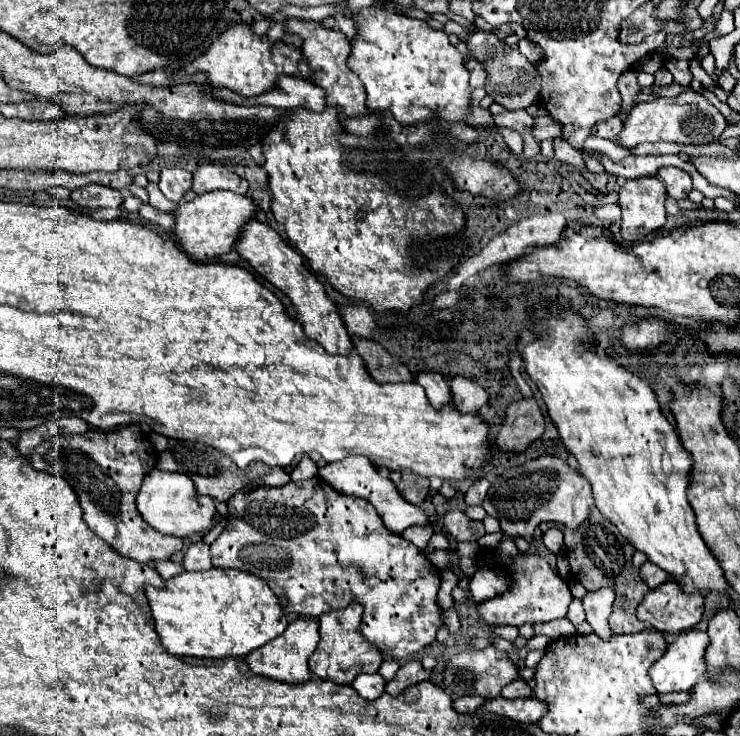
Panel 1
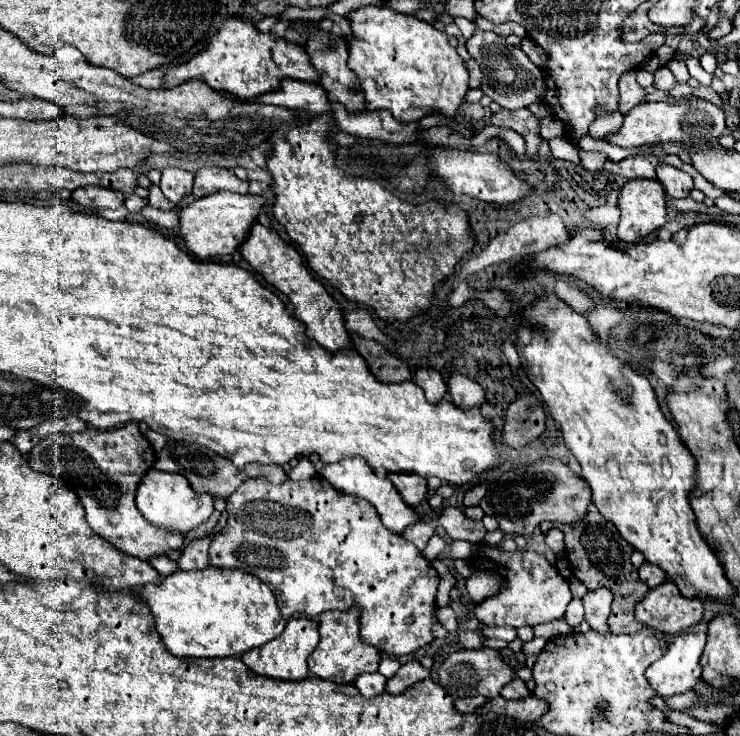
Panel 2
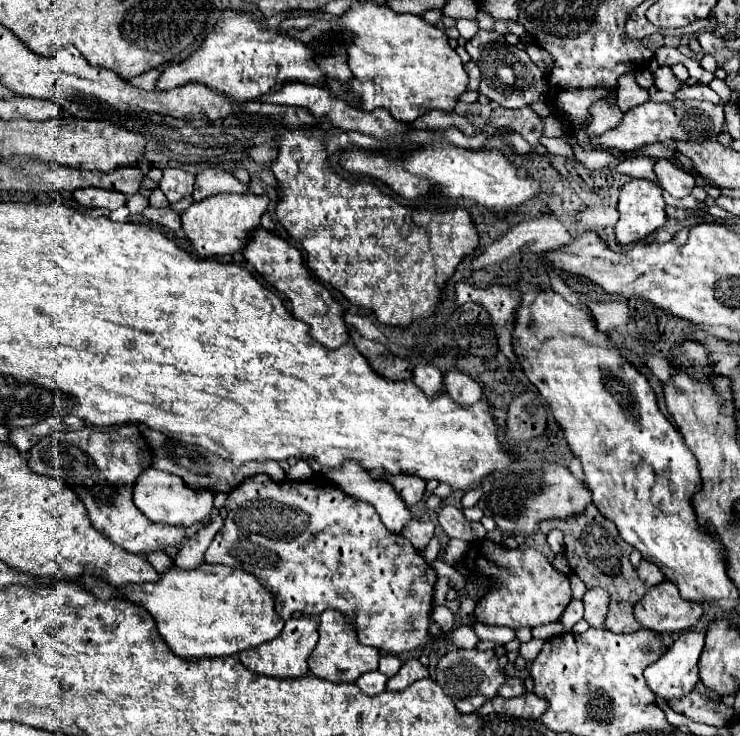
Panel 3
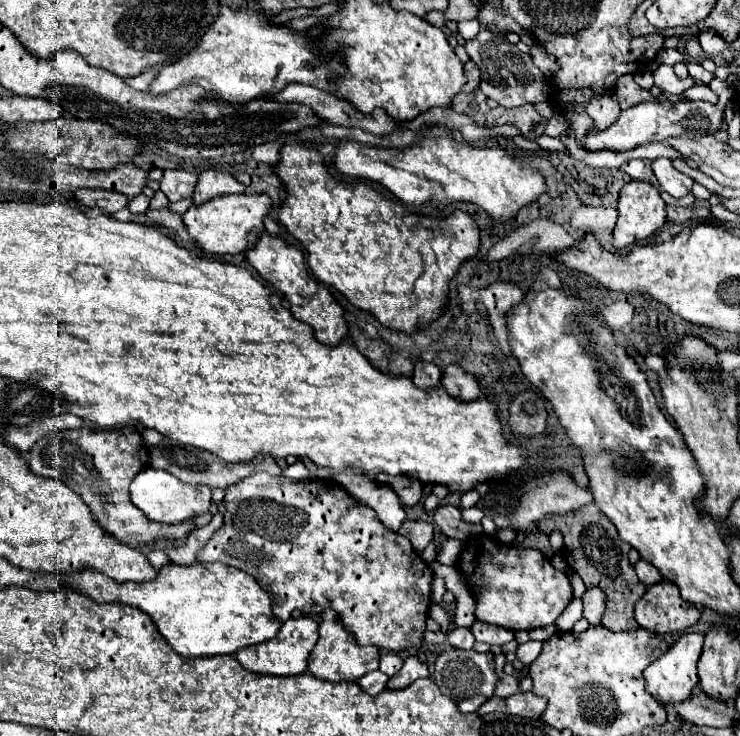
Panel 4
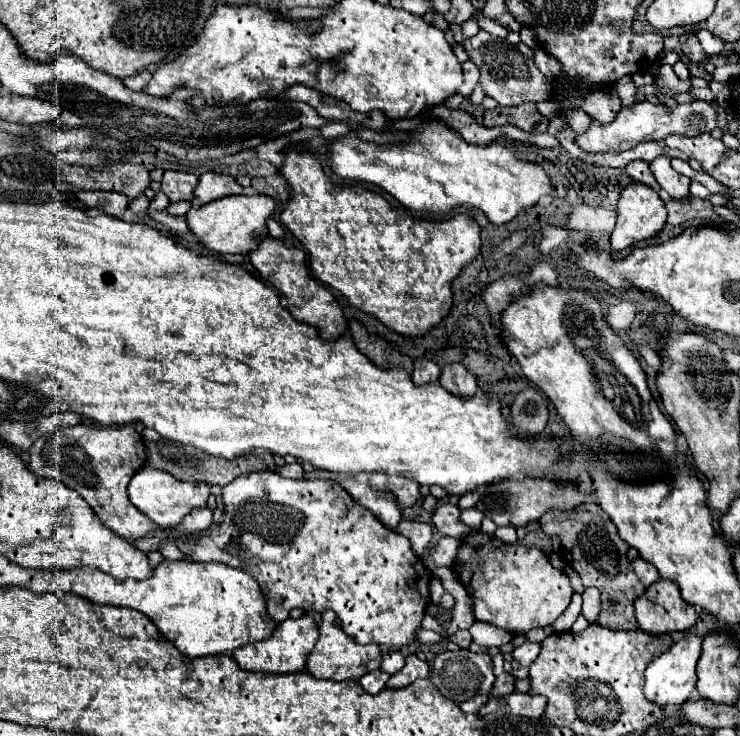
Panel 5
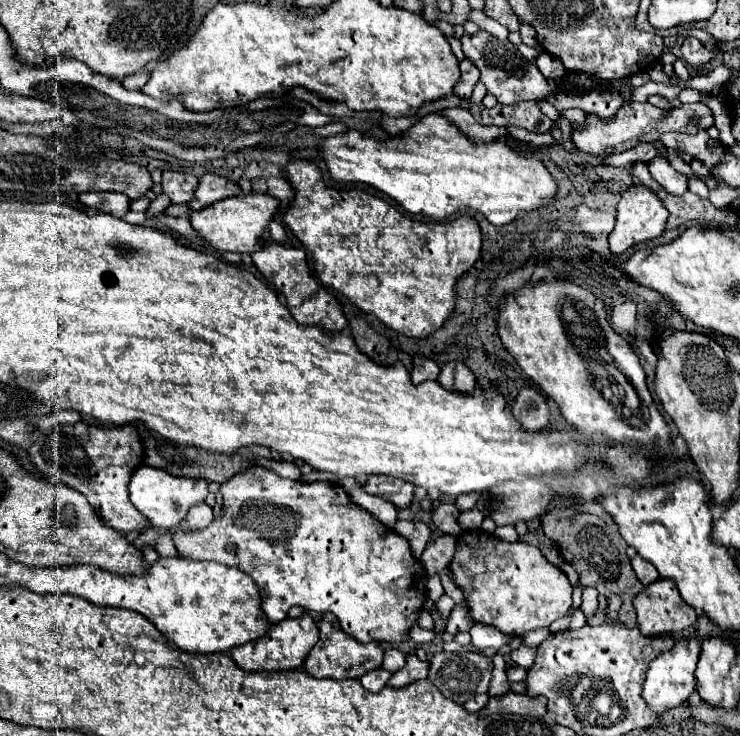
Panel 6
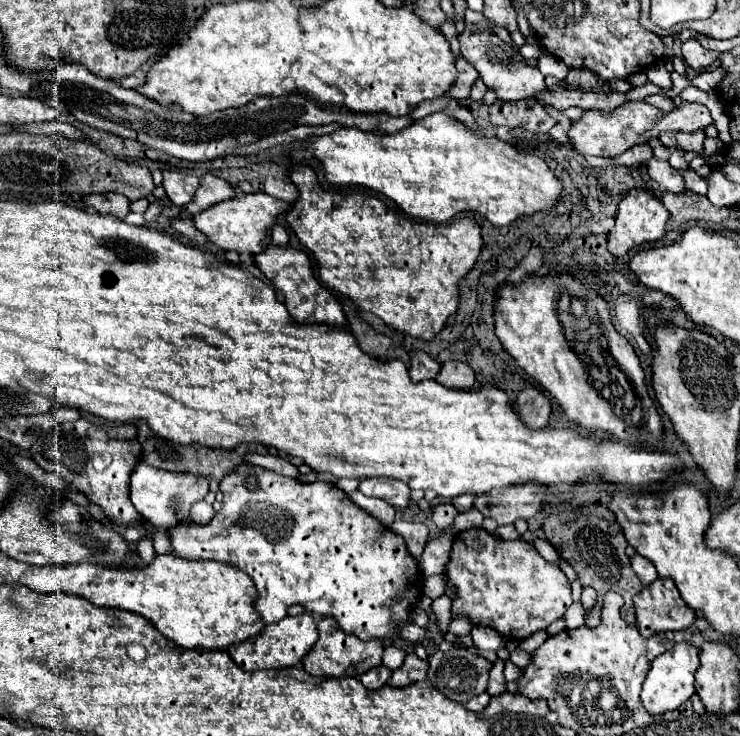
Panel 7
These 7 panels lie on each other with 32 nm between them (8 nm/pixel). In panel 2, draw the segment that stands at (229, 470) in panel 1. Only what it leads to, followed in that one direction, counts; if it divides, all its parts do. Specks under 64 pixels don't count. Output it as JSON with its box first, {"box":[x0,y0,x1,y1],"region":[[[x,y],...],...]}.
{"box":[156,440,288,498],"region":[[[168,440],[166,448],[158,454],[156,460],[156,468],[166,470],[166,472],[178,472],[182,476],[186,476],[192,482],[192,488],[196,492],[204,492],[204,494],[212,494],[216,498],[228,498],[246,478],[266,478],[270,484],[282,484],[288,480],[286,472],[280,466],[268,466],[268,464],[248,464],[246,470],[238,470],[228,458],[200,446],[200,444],[190,444],[190,442],[176,442],[176,440]]]}

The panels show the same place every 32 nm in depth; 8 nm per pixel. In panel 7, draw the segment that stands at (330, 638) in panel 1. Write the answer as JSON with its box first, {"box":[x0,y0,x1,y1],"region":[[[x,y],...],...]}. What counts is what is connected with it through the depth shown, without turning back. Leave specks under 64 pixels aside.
{"box":[302,616,384,678],"region":[[[332,616],[322,618],[318,622],[318,632],[320,632],[318,642],[312,646],[312,650],[304,656],[304,662],[302,662],[308,674],[318,678],[358,678],[370,668],[376,668],[382,664],[382,652],[384,652],[382,642],[376,642],[376,640],[360,642],[358,638],[348,638],[348,634],[340,630],[336,618]]]}

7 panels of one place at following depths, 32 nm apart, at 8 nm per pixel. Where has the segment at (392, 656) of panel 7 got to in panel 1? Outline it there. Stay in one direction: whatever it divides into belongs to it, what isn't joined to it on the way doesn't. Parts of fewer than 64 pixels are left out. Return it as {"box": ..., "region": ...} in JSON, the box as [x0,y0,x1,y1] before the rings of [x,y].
{"box":[378,660,400,682],"region":[[[386,660],[386,662],[380,666],[378,674],[388,682],[388,680],[392,680],[392,678],[394,678],[394,674],[398,672],[398,668],[400,668],[400,664],[398,664],[396,660]]]}

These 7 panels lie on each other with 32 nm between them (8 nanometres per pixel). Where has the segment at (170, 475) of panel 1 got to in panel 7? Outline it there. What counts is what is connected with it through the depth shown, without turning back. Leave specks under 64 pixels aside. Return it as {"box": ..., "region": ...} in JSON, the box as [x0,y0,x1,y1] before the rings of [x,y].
{"box":[130,462,208,528],"region":[[[144,462],[136,466],[132,472],[132,482],[130,482],[130,500],[134,508],[142,514],[146,522],[150,522],[156,528],[170,528],[178,526],[186,516],[188,510],[194,502],[204,500],[208,494],[208,480],[202,476],[192,476],[192,474],[172,474],[168,470],[152,468]]]}

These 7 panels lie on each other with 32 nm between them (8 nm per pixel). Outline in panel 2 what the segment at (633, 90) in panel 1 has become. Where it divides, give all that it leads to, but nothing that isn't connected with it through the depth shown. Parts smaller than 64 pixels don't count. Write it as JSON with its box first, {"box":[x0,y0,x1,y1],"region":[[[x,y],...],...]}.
{"box":[618,70,646,114],"region":[[[636,70],[624,72],[618,80],[618,90],[620,90],[620,112],[626,114],[632,110],[636,104],[644,102],[646,90],[636,82]]]}

